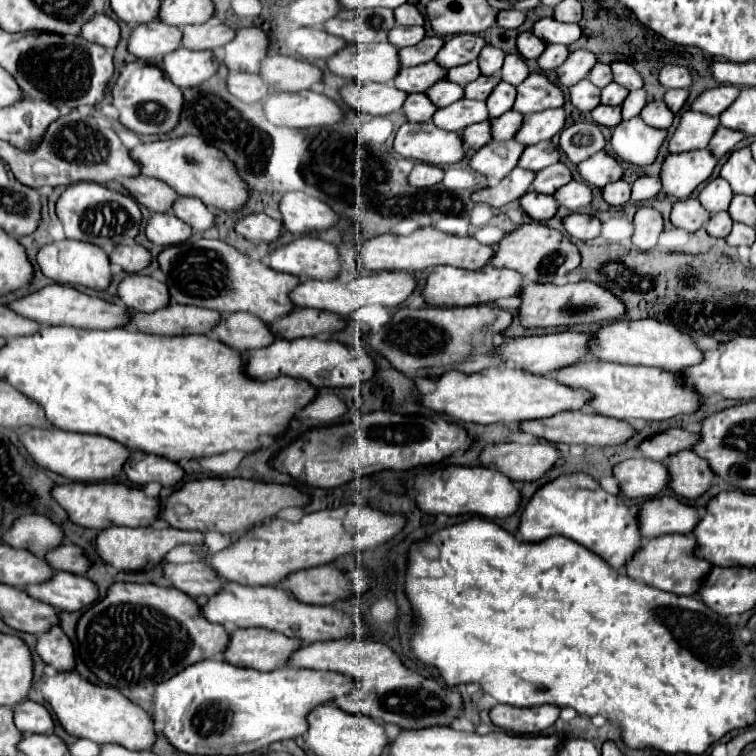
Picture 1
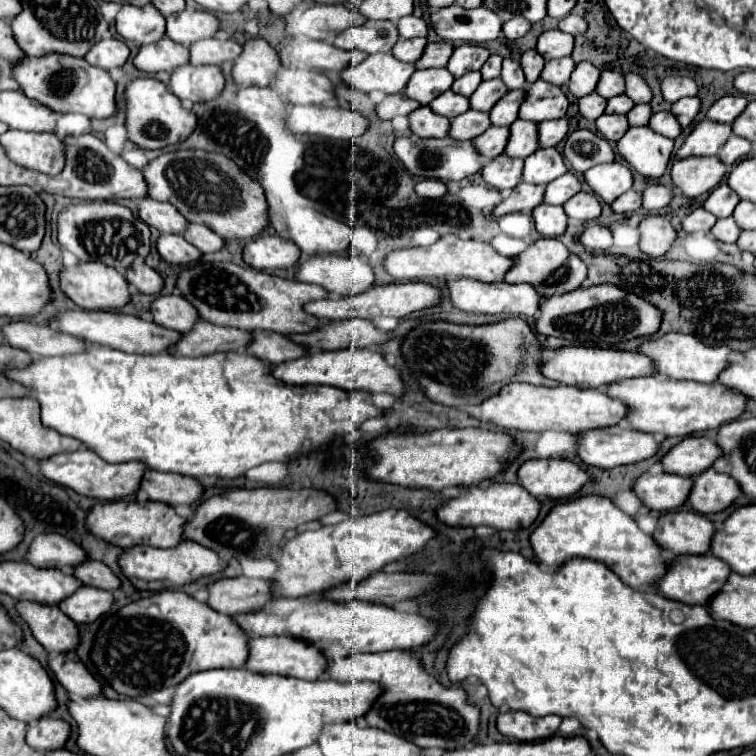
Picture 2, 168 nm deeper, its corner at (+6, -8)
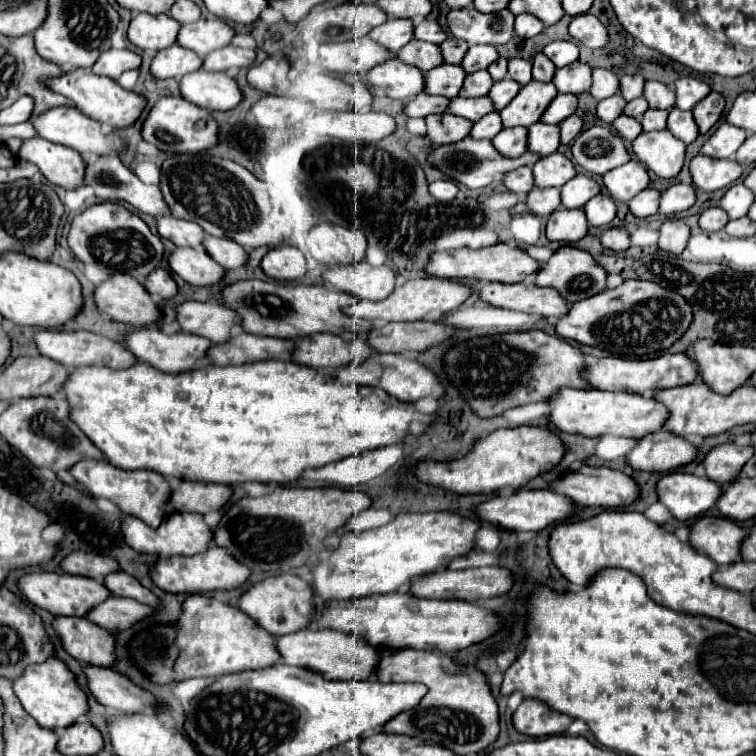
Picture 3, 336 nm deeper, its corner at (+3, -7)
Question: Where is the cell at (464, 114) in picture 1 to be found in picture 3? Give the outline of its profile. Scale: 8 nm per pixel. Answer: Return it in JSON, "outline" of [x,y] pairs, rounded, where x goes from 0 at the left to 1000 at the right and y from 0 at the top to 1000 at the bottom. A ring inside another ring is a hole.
{"outline":[[[660,149],[642,152],[636,160],[626,163],[623,181],[626,181],[626,184],[652,184],[663,171],[665,171],[665,163],[663,163]]]}

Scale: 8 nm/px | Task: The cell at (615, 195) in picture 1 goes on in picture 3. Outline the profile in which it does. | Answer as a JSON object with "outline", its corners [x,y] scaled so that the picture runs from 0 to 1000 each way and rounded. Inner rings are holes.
{"outline":[[[853,250],[832,266],[832,276],[840,287],[861,287],[872,279],[874,255],[869,250]]]}

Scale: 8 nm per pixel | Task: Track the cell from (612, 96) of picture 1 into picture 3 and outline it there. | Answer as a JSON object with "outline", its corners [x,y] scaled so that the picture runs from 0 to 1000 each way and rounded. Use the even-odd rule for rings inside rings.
{"outline":[[[848,128],[848,131],[837,131],[837,134],[832,134],[829,142],[827,142],[827,152],[845,157],[856,144],[858,144],[858,136],[856,136],[853,128]]]}

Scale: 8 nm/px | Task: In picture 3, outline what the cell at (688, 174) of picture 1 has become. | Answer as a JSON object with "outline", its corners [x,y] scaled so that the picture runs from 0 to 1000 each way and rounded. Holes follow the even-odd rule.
{"outline":[[[922,205],[911,216],[917,245],[930,253],[951,253],[970,245],[980,231],[983,221],[970,210],[940,210],[933,205]]]}

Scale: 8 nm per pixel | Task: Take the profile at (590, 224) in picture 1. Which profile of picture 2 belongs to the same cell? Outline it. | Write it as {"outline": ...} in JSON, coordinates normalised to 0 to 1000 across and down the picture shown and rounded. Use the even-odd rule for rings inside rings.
{"outline":[[[780,294],[778,299],[772,299],[772,304],[765,310],[765,317],[780,331],[802,331],[810,325],[807,304],[791,294]]]}

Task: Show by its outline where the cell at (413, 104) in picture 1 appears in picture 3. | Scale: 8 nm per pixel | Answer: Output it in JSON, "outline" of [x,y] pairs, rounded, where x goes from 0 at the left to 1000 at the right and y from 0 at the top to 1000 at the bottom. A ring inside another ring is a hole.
{"outline":[[[597,149],[586,152],[567,152],[562,155],[565,160],[565,179],[573,187],[573,192],[591,192],[591,189],[604,189],[615,184],[626,168],[626,163],[615,155],[604,155]]]}

